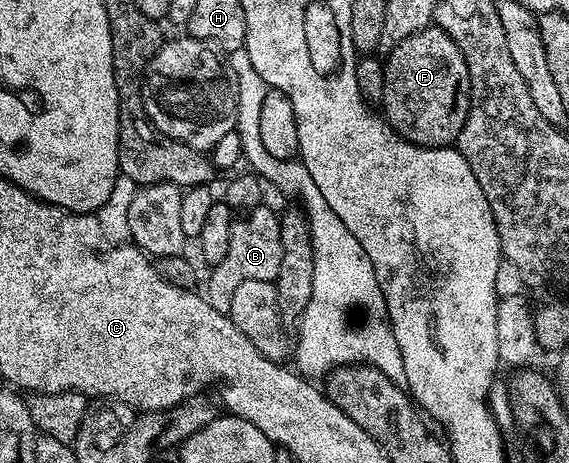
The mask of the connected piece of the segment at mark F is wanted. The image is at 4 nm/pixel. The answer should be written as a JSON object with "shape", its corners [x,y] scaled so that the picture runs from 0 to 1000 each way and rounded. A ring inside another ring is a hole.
{"shape":[[[756,54],[685,104],[675,130],[670,240],[698,292],[733,317],[794,315],[824,248],[826,158],[800,89],[775,58]]]}

